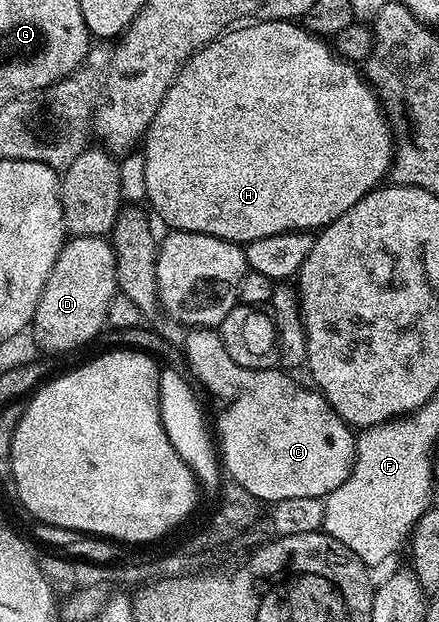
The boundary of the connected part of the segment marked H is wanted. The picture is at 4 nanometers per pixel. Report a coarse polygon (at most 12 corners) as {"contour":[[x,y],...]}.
{"contour":[[296,21],[181,66],[144,132],[169,228],[329,227],[394,131]]}

